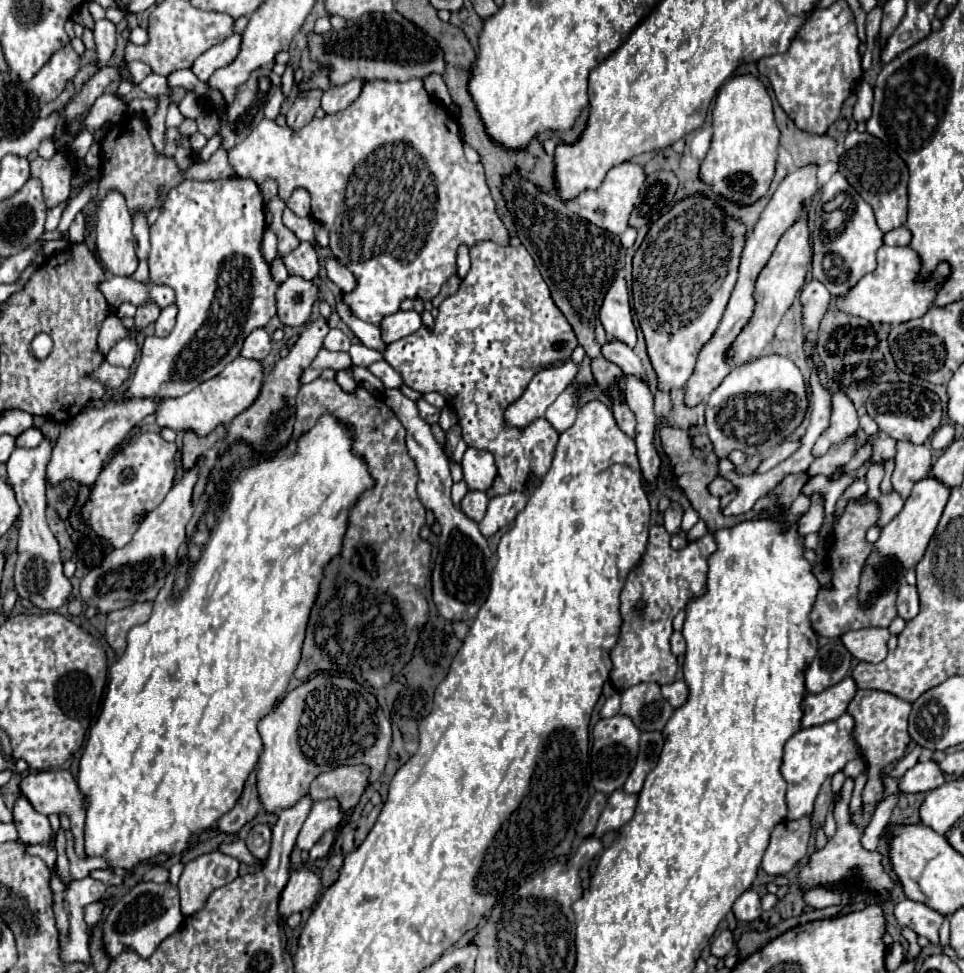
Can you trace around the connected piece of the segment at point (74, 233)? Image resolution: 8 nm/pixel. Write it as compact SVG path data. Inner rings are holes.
M82 212L74 218L74 222L68 230L68 238L72 244L82 244L82 240L84 240L84 216L82 216Z

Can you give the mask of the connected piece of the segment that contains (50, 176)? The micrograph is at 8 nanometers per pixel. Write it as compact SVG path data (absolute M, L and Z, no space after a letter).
M56 152L52 160L36 158L30 162L32 176L42 180L42 190L46 198L46 206L52 208L62 200L68 200L70 194L70 178L74 174L74 166L70 162L68 152Z

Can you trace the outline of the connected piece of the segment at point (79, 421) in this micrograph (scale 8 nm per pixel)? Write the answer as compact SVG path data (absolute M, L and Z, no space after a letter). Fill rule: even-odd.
M152 398L142 400L124 400L124 402L110 402L104 408L80 412L72 420L64 420L60 424L60 436L52 450L52 458L46 468L46 480L50 486L58 486L62 480L76 480L84 486L92 486L98 478L108 456L122 444L126 434L148 414L158 408L158 402Z

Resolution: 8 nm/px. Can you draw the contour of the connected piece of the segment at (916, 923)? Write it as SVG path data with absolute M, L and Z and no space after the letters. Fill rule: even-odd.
M906 898L894 906L894 916L900 926L908 926L918 936L926 936L930 942L938 944L938 930L944 922L944 916L934 908Z

